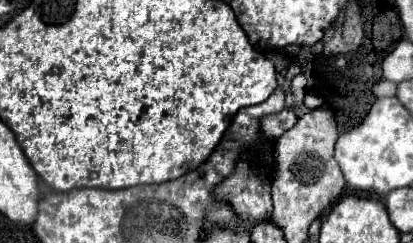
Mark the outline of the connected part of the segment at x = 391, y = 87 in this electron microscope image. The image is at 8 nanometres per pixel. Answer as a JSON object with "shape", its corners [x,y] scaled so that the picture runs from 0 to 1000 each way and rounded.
{"shape":[[[925,329],[906,354],[906,387],[910,395],[959,395],[959,346],[939,337],[939,329]]]}

